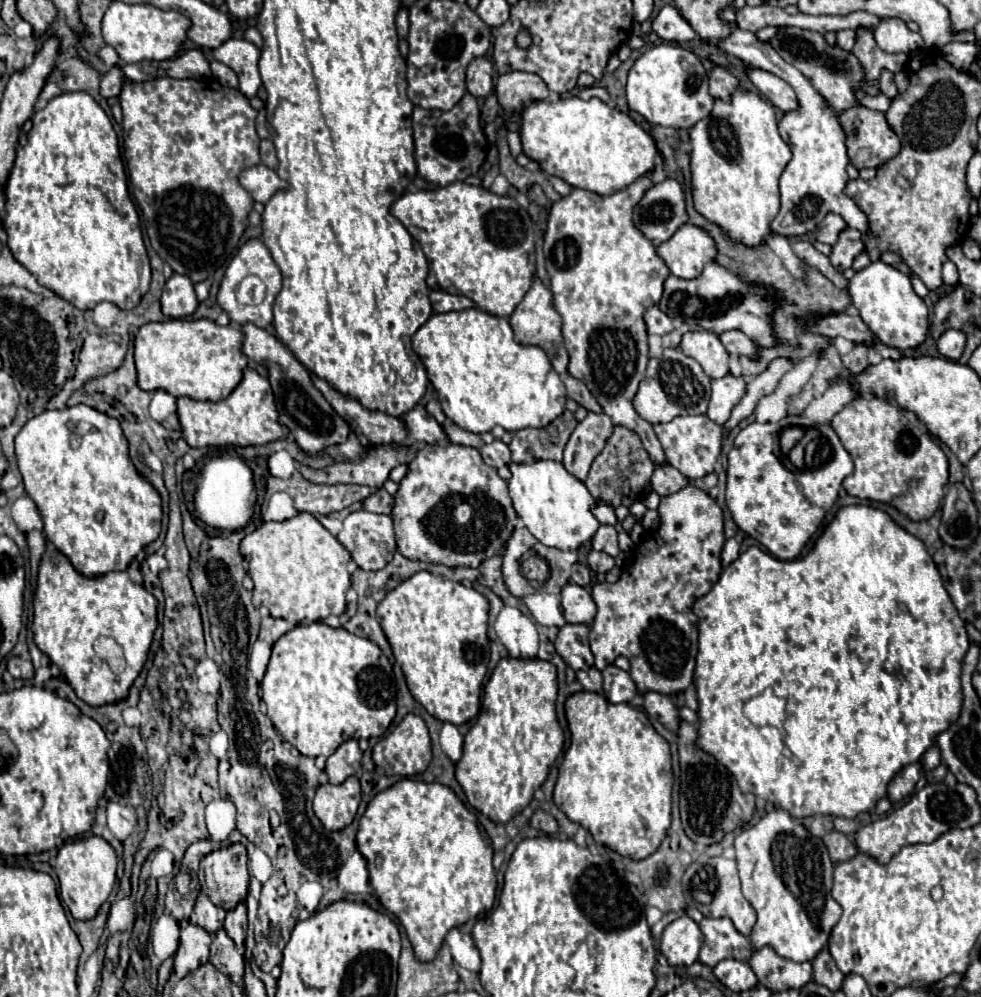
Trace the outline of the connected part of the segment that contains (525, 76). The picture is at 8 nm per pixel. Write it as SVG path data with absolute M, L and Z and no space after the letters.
M507 72L499 76L495 94L501 108L505 112L513 112L533 100L547 100L549 90L543 80L531 72Z

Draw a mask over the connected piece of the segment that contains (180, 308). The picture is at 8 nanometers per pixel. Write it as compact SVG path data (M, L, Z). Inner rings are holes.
M173 274L161 294L163 314L169 318L183 318L197 310L197 296L193 290L193 282L183 274Z

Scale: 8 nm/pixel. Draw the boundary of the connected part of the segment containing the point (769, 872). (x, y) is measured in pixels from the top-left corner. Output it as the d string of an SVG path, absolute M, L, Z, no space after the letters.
M785 810L767 812L757 824L743 828L735 836L737 850L737 866L743 886L743 896L757 910L757 924L751 932L753 948L761 948L765 944L773 946L775 952L793 962L813 960L819 950L827 946L831 928L839 922L841 906L831 898L831 878L833 878L833 862L821 838L809 834L809 830L791 818Z

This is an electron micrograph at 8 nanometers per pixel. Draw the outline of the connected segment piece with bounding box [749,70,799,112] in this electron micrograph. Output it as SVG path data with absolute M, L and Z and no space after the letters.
M751 70L749 78L757 86L757 90L783 112L791 112L791 110L799 108L795 90L785 80L777 78L771 72L765 72L765 70Z

